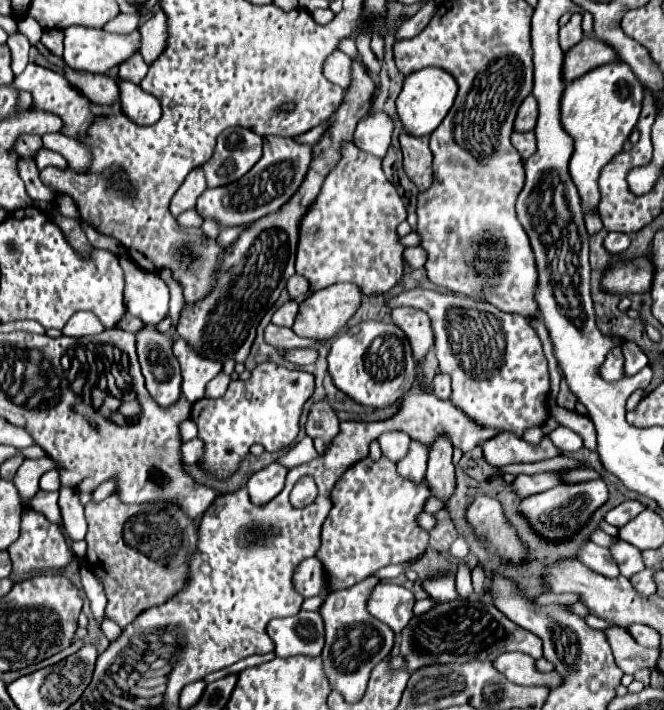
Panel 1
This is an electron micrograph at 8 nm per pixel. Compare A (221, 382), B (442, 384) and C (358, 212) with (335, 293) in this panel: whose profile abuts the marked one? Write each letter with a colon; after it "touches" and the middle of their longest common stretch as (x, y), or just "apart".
A: apart
B: apart
C: touches (342, 282)

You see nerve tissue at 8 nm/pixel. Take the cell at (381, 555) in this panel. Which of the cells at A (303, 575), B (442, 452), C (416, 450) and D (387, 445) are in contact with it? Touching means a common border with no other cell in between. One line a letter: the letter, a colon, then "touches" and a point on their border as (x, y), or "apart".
A: touches (324, 572)
B: touches (428, 487)
C: touches (406, 478)
D: touches (388, 459)

